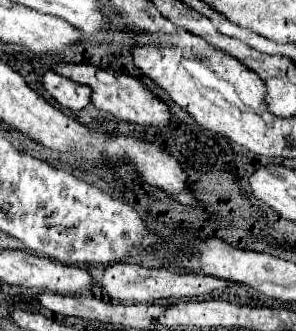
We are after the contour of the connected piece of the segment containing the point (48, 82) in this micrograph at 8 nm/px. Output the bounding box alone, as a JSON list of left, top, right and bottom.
[43,71,89,111]

